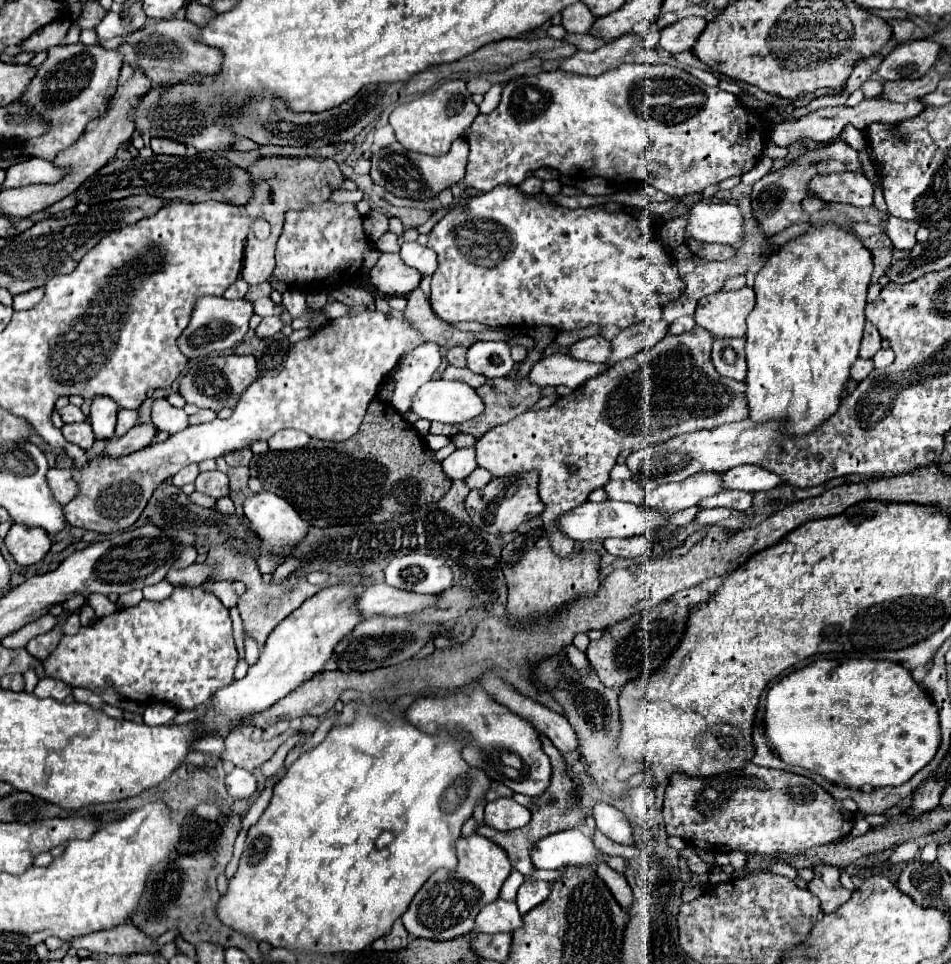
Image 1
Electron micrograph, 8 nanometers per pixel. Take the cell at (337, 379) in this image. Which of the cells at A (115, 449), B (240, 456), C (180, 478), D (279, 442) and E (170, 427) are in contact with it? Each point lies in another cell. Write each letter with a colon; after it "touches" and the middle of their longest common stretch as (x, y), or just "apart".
A: touches (128, 454)
B: touches (236, 450)
C: touches (183, 467)
D: touches (290, 428)
E: touches (179, 431)

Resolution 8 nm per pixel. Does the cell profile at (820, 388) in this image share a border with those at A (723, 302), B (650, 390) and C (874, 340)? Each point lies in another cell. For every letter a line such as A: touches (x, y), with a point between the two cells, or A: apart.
A: touches (751, 311)
B: touches (746, 397)
C: touches (861, 338)

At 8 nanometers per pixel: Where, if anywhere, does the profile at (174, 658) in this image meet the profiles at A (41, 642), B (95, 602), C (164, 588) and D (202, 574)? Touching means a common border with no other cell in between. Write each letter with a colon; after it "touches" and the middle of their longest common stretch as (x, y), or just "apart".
A: touches (53, 649)
B: touches (108, 614)
C: touches (155, 600)
D: touches (187, 586)

